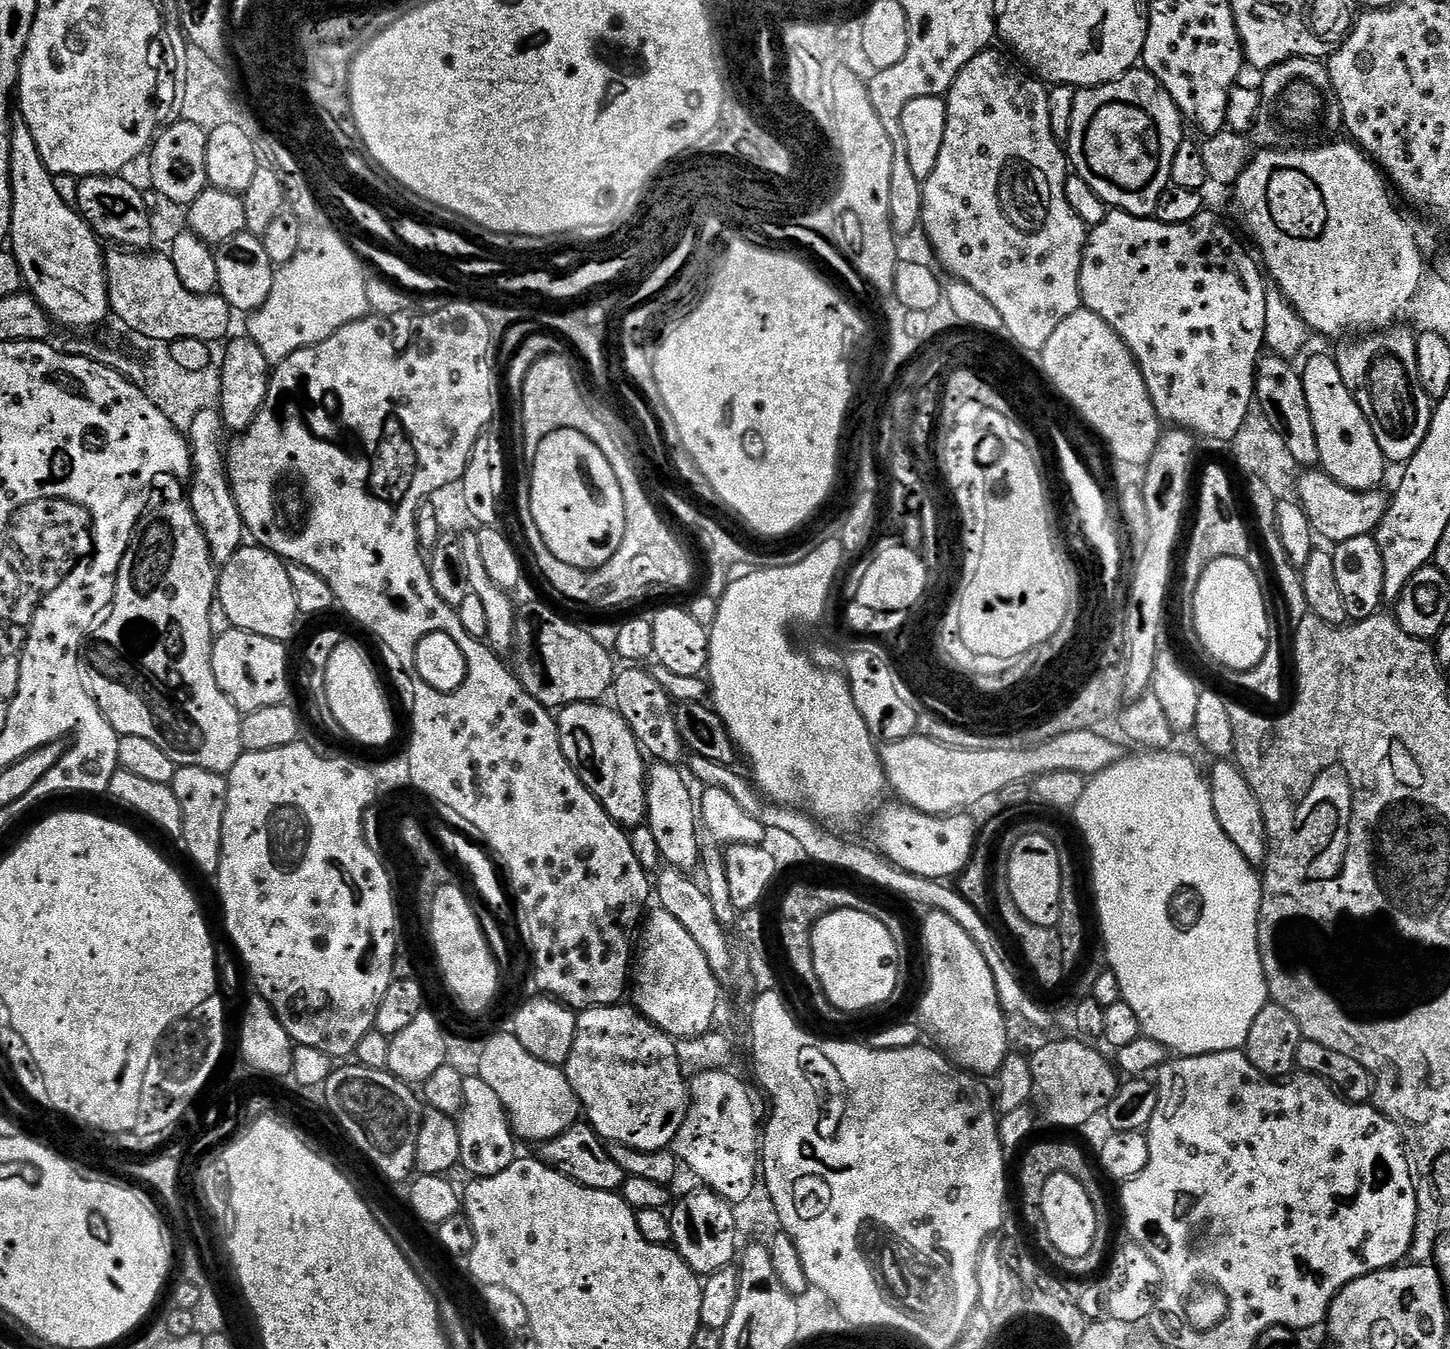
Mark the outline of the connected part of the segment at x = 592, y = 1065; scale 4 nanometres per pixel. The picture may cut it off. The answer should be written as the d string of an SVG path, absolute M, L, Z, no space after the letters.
M609 1004L607 1008L585 1008L577 1015L574 1046L570 1050L570 1058L566 1065L568 1081L574 1086L576 1097L580 1099L580 1107L587 1123L599 1134L601 1140L613 1144L625 1144L639 1152L662 1152L675 1141L678 1130L682 1130L682 1122L686 1122L690 1088L679 1068L678 1055L675 1053L677 1041L667 1036L661 1028L655 1028L646 1017L641 1016L635 1007L624 1008L620 1004Z

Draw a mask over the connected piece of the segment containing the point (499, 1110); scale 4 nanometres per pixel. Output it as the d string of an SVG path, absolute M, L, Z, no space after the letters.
M468 1074L464 1077L462 1110L458 1123L462 1138L460 1164L469 1172L469 1177L502 1174L502 1170L506 1170L506 1166L510 1166L518 1158L518 1137L512 1131L512 1123L508 1121L508 1112L502 1106L502 1098L498 1098L494 1089L478 1074Z

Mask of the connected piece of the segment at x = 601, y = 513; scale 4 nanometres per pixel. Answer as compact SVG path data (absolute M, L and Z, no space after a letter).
M558 430L550 434L538 446L538 450L531 457L532 460L532 501L528 508L532 511L531 523L542 534L542 542L550 546L550 554L562 562L575 568L591 570L600 568L622 546L622 538L626 534L626 514L622 486L618 486L618 478L606 462L602 450L590 442L582 434L574 430Z

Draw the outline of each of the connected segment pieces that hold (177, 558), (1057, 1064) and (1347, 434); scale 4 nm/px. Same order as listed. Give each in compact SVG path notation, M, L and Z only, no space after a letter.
M187 502L168 504L153 520L147 520L145 519L137 527L135 536L128 544L126 554L116 572L114 591L111 593L110 607L107 609L106 615L97 623L90 639L83 645L80 653L82 682L88 693L94 698L96 705L102 710L102 714L110 722L110 726L114 726L114 730L120 737L135 734L137 738L146 738L149 742L154 742L181 768L199 766L201 770L214 770L227 774L234 766L234 762L238 762L238 758L244 753L244 747L242 746L242 726L240 725L242 714L236 709L234 702L230 702L230 698L226 698L226 694L214 678L212 669L212 641L214 639L212 608L214 612L214 601L218 596L218 565L212 561L206 534L202 534L202 526L198 522L198 518L194 518L191 504Z
M1083 1039L1076 1040L1052 1040L1041 1043L1034 1052L1031 1053L1032 1073L1034 1074L1034 1089L1044 1099L1044 1104L1048 1107L1048 1120L1052 1124L1057 1124L1060 1128L1080 1128L1083 1124L1088 1124L1096 1115L1103 1113L1108 1104L1114 1098L1118 1087L1117 1069L1113 1061L1108 1060L1096 1048L1091 1048L1091 1043Z
M1312 356L1302 364L1306 402L1310 406L1310 418L1314 418L1314 430L1318 434L1319 467L1342 486L1355 492L1371 492L1381 487L1386 461L1374 438L1374 430L1362 414L1362 406L1354 394L1342 382L1335 359L1328 356Z

